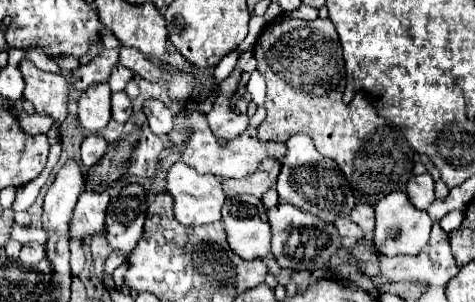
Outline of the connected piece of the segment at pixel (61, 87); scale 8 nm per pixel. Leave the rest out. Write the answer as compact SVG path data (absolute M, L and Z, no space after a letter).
M22 60L18 66L24 78L22 98L32 102L38 114L52 116L54 122L62 124L68 116L68 82L62 74L42 72L30 60Z

